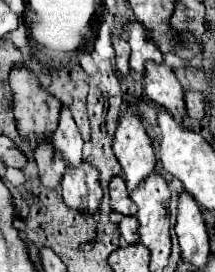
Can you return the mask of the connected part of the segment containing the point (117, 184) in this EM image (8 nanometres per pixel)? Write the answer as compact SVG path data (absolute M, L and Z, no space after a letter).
M113 177L109 183L109 195L111 195L111 209L123 215L135 215L135 203L129 197L129 191L125 187L125 181L121 177Z

